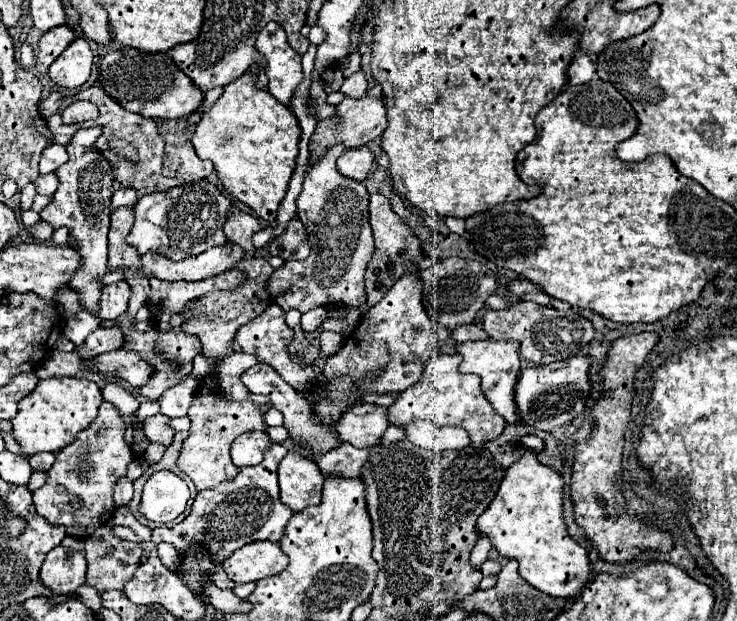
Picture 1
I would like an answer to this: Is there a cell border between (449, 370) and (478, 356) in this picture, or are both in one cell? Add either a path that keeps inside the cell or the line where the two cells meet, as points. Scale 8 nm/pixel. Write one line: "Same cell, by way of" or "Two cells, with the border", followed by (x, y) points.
Two cells, with the border (456, 352), (462, 356), (459, 370), (463, 374), (476, 374), (480, 376), (481, 390), (485, 398), (489, 400), (495, 412), (505, 419), (506, 425)

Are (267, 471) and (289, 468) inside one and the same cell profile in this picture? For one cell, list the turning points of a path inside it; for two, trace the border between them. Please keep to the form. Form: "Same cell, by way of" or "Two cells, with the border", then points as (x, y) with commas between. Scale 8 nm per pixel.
Two cells, with the border (290, 451), (281, 460), (277, 468), (277, 474), (281, 502), (290, 506), (294, 513)

